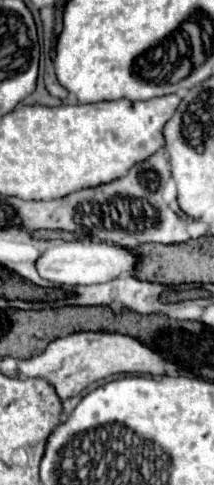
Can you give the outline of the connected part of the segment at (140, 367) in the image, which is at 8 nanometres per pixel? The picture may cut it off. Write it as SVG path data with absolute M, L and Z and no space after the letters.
M75 332L63 338L55 338L47 344L47 348L29 360L21 360L17 364L17 372L23 378L41 378L51 384L61 400L71 398L85 390L89 384L109 378L113 374L163 374L165 360L153 352L151 348L143 346L139 340L123 334L109 334L109 332Z

